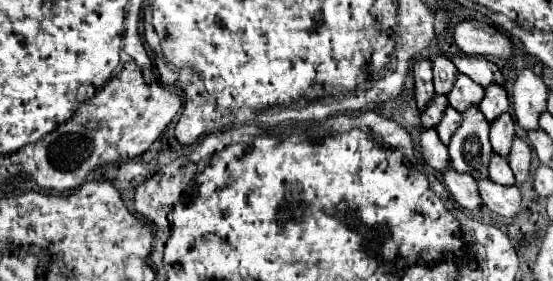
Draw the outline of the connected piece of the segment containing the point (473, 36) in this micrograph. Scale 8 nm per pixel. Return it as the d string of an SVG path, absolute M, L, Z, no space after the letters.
M462 20L454 26L452 38L456 46L466 54L510 58L512 44L510 40L494 26L476 20Z

